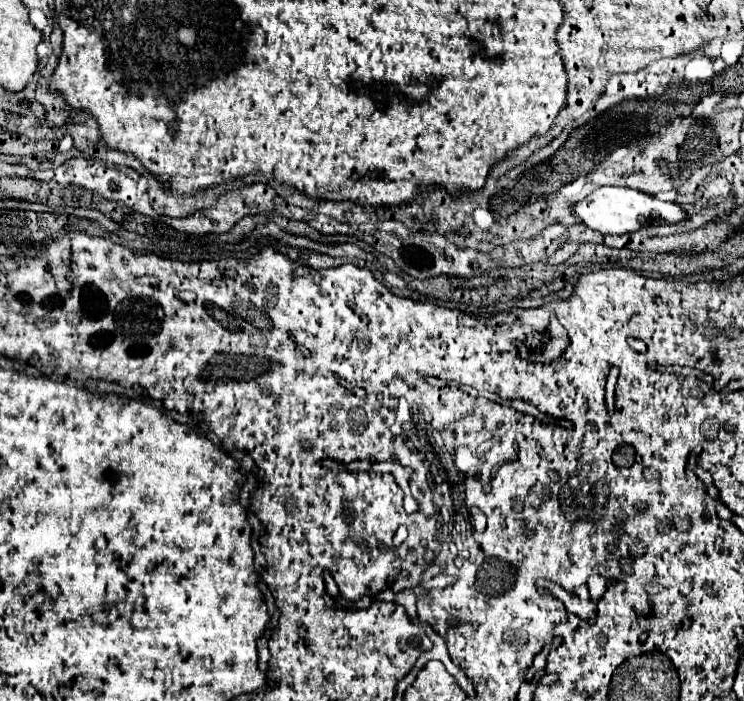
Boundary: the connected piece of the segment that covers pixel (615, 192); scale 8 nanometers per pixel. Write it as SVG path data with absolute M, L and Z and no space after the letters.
M601 186L593 190L583 202L577 202L571 206L573 216L577 216L587 228L599 230L601 234L625 234L639 230L647 224L657 222L679 222L685 218L679 206L673 202L663 202L653 196L647 196L643 192L631 190L631 188L617 188L617 186Z

